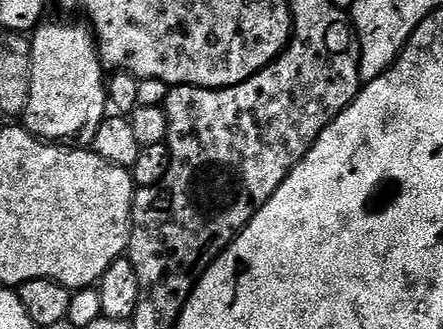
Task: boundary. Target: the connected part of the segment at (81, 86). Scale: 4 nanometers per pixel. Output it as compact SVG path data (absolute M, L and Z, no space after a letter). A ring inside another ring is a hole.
M48 24L37 27L31 33L32 39L32 65L26 68L26 91L28 101L22 113L22 127L25 132L45 142L72 142L76 135L88 127L95 130L105 119L104 97L106 87L100 81L101 65L98 63L98 52L84 37L80 28L71 28L68 24Z

